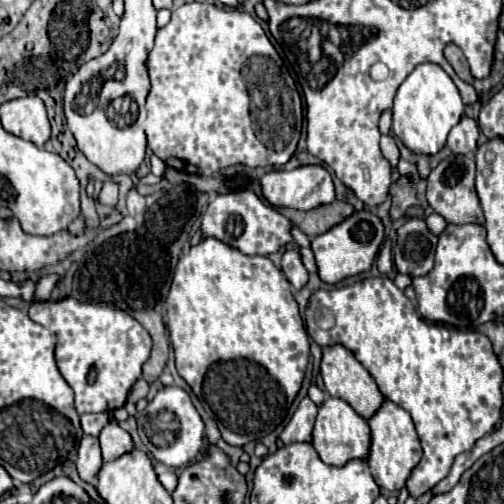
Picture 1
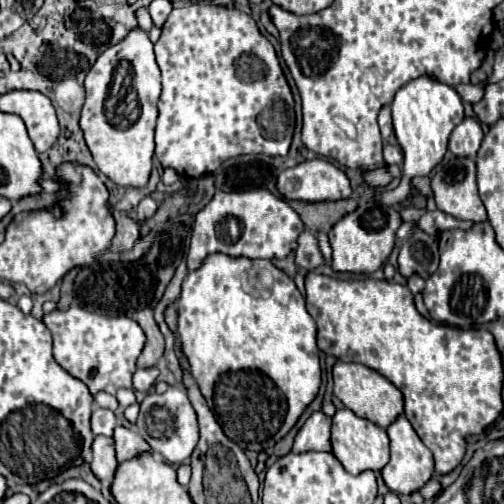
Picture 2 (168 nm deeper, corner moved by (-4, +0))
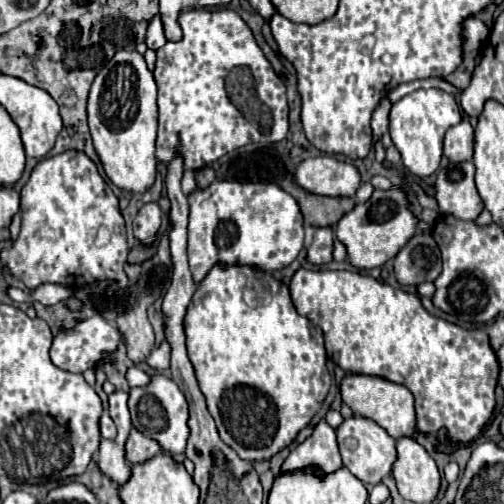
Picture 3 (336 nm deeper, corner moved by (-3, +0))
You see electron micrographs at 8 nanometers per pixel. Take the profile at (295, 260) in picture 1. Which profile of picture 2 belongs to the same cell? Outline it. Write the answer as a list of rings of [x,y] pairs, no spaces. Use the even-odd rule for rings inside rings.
[[[304,230],[298,238],[298,248],[296,248],[296,258],[294,258],[298,268],[304,270],[314,270],[322,264],[322,254],[318,250],[318,240],[314,238],[312,232]]]

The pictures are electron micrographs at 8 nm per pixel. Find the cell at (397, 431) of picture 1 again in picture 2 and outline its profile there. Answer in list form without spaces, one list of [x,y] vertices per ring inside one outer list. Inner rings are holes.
[[[400,414],[388,428],[388,438],[390,438],[390,462],[382,468],[382,478],[386,486],[396,492],[396,494],[412,494],[418,492],[434,474],[434,458],[432,452],[422,444],[418,434],[414,432],[412,424],[406,420],[404,414]]]

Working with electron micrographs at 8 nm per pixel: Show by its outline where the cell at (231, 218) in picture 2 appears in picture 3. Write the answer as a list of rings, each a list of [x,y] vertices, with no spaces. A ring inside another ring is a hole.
[[[215,180],[205,190],[195,190],[189,196],[189,266],[193,280],[199,284],[207,272],[217,266],[253,266],[265,272],[281,270],[289,266],[303,248],[303,218],[295,198],[279,188],[277,184],[255,184],[255,182],[225,182]]]

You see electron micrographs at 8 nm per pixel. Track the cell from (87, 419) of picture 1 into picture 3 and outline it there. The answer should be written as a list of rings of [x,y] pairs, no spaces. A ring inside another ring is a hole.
[[[103,412],[103,416],[101,416],[101,436],[107,440],[113,440],[117,436],[117,428],[107,412]]]

